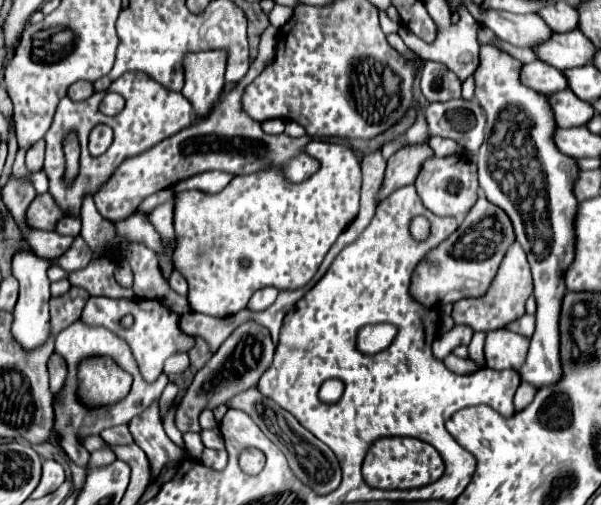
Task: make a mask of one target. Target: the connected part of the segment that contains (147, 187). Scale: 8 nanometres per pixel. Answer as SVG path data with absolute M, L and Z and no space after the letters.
M275 27L265 29L265 33L261 35L257 59L251 63L247 75L223 97L223 101L213 109L213 113L207 119L195 121L193 125L189 125L183 131L175 133L173 137L161 141L159 145L143 151L141 155L125 159L117 167L117 171L111 175L111 179L107 179L107 183L103 183L103 187L99 187L99 191L95 191L95 195L93 195L97 211L105 219L109 219L113 223L121 221L127 215L131 215L145 197L149 197L161 189L167 189L181 179L187 179L187 177L193 177L193 175L199 175L205 171L213 171L213 169L241 175L241 173L255 173L259 169L275 165L275 167L285 167L285 175L293 183L299 183L299 181L311 177L319 169L319 163L313 157L309 157L307 153L303 153L305 145L311 141L309 135L299 137L299 139L293 139L287 135L267 135L267 133L263 133L261 125L255 123L243 111L243 105L241 105L245 87L265 69L267 61L271 61L275 57L275 35L277 35Z

